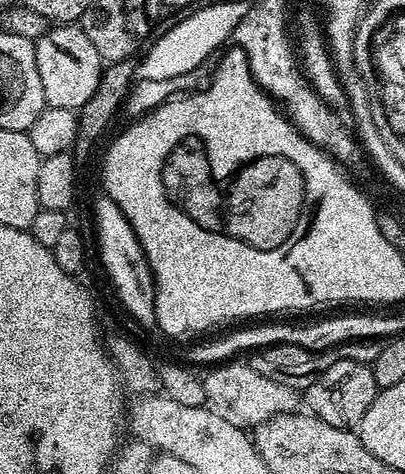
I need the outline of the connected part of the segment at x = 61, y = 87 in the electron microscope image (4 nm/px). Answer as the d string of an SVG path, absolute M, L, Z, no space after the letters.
M54 24L33 39L36 52L36 72L40 72L40 84L44 84L47 106L77 111L92 96L102 75L104 63L86 34L76 24Z

